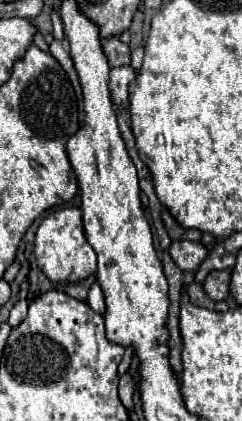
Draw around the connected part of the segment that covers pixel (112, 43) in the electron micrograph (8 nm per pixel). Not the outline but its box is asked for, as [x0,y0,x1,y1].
[102,37,130,67]

